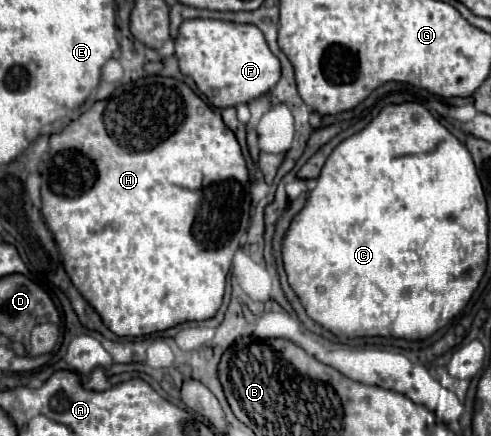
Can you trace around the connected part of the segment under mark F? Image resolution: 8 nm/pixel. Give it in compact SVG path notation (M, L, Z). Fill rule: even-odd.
M184 20L174 40L180 72L190 76L198 90L216 108L228 108L268 94L280 78L280 62L266 46L264 34L252 24L224 20Z

